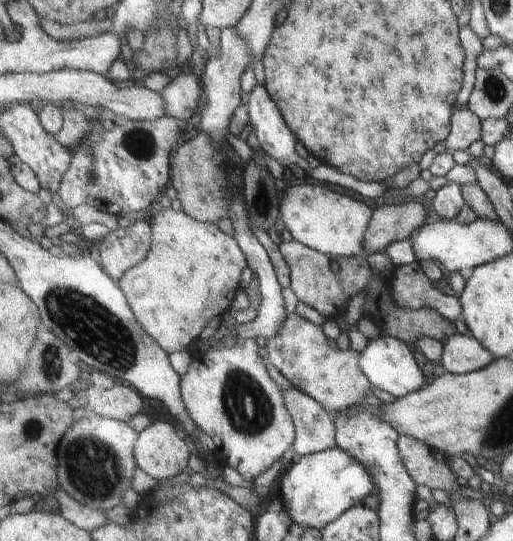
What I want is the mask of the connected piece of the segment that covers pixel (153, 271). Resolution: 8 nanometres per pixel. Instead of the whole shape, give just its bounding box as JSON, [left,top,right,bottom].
[118,208,249,354]

